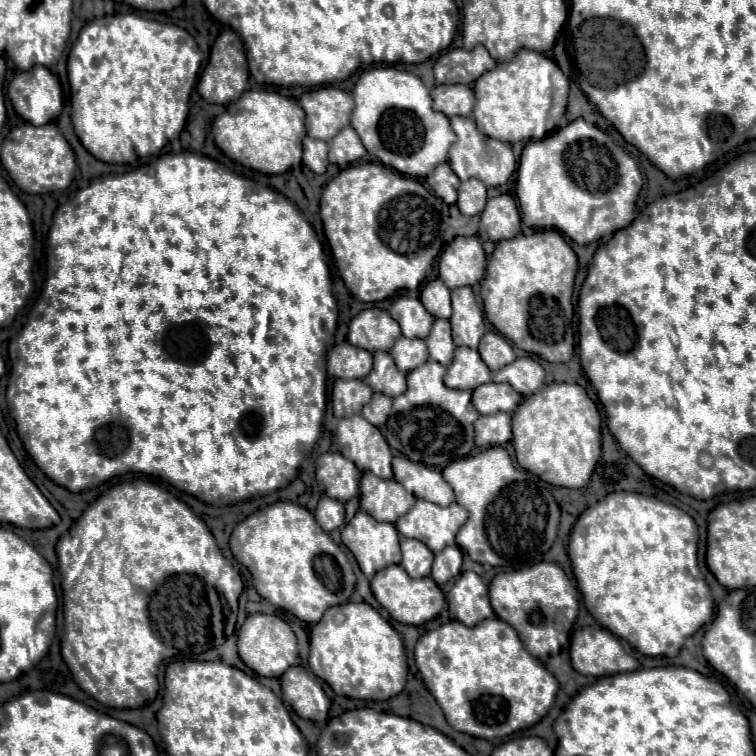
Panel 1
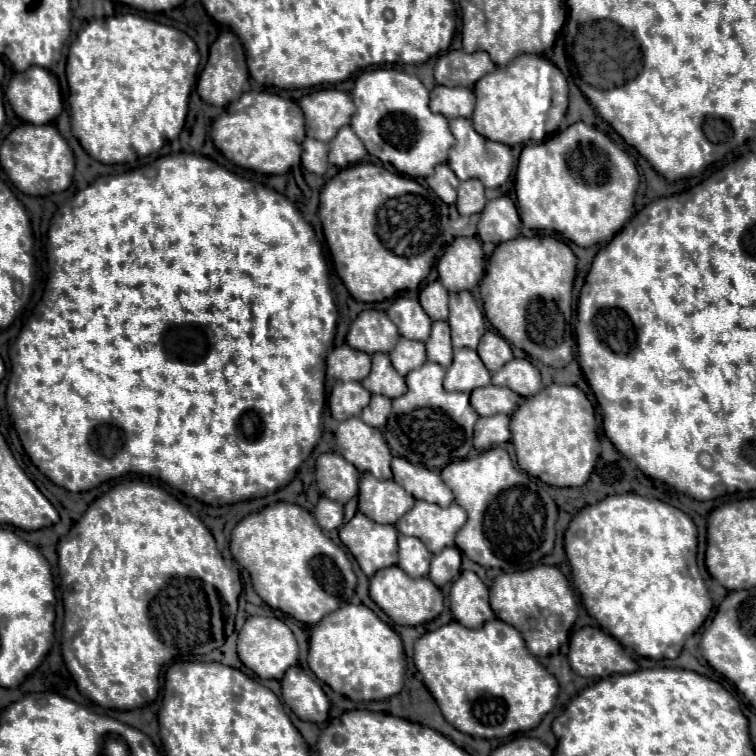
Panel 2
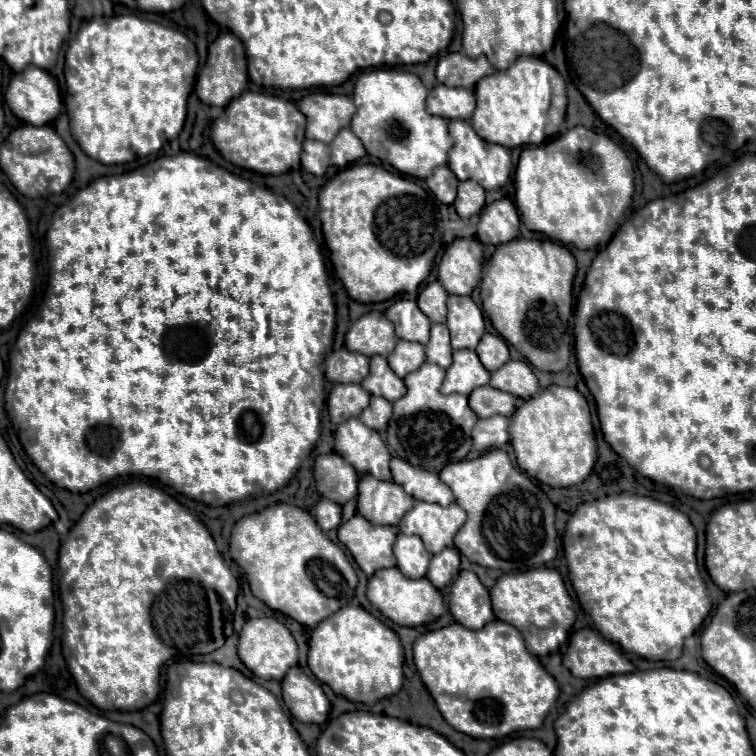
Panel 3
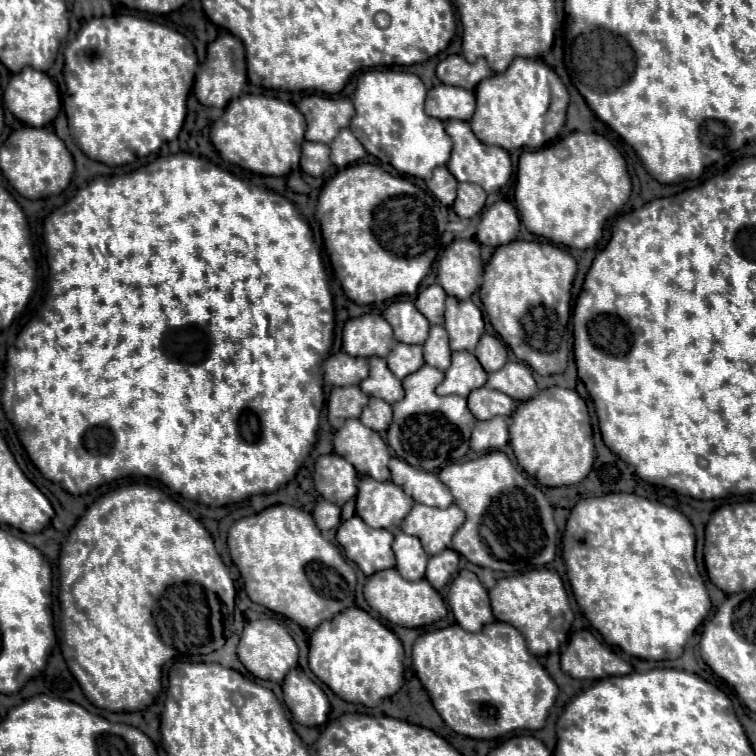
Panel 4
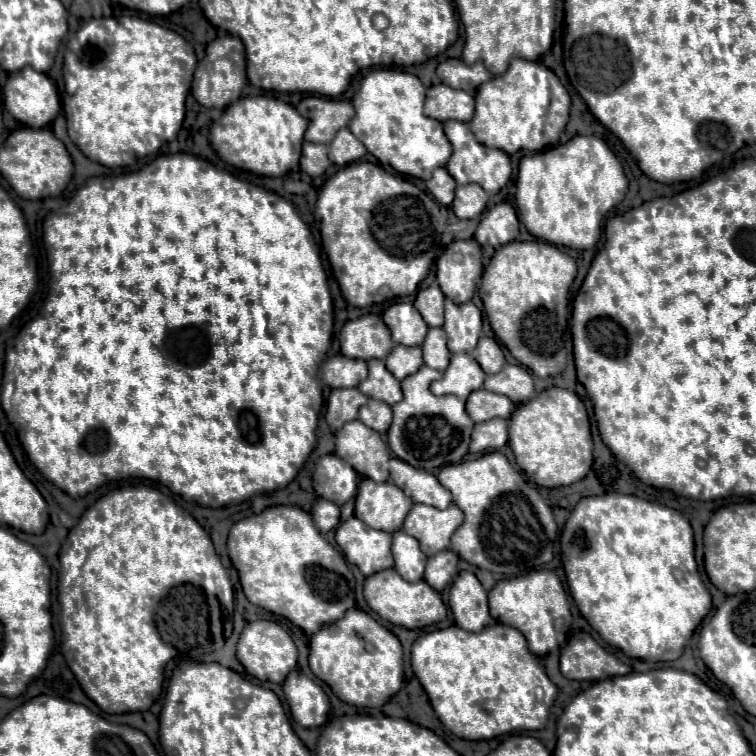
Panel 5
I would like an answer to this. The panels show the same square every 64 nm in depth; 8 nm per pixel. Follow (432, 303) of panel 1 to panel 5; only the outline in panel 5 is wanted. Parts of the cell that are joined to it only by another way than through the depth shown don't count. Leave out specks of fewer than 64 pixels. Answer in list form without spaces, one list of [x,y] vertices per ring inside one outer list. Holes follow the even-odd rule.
[[[436,284],[420,290],[414,300],[414,306],[428,326],[444,324],[444,294]]]

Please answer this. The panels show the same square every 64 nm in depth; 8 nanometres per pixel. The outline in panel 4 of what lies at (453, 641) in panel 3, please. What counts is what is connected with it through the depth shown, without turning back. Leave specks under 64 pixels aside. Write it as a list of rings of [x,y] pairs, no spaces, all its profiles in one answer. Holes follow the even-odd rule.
[[[504,622],[486,624],[480,632],[468,632],[458,624],[452,624],[442,630],[426,632],[414,642],[412,662],[414,662],[416,676],[420,678],[436,712],[442,716],[446,726],[452,728],[456,734],[476,740],[500,738],[514,730],[544,728],[548,710],[552,708],[558,694],[558,686],[554,684],[554,680],[536,660],[536,656],[528,652],[524,636],[516,628]]]

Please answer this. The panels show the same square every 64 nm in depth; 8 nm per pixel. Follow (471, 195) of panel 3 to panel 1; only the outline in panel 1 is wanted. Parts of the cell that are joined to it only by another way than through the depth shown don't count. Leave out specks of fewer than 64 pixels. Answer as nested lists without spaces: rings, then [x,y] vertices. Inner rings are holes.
[[[476,178],[462,182],[458,188],[458,202],[456,204],[464,216],[480,214],[486,204],[486,186]]]

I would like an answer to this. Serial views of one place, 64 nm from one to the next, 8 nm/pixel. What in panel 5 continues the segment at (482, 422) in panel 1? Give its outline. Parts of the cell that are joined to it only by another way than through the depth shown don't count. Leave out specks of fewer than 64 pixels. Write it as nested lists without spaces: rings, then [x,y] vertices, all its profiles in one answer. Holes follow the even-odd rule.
[[[492,418],[488,422],[480,422],[474,426],[470,452],[486,452],[486,450],[498,450],[508,442],[508,422],[504,418]]]

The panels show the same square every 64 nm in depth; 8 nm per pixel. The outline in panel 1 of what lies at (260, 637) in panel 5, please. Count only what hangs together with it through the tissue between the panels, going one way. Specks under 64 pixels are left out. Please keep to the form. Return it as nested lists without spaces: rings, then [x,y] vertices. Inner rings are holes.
[[[250,614],[238,632],[238,654],[242,662],[258,676],[280,678],[298,660],[298,644],[292,628],[278,616]]]

